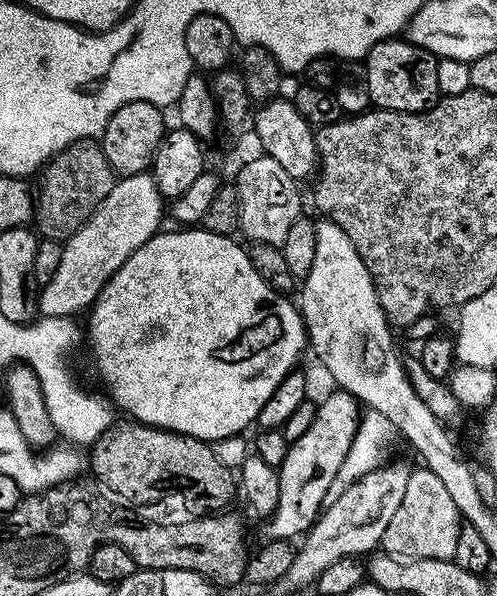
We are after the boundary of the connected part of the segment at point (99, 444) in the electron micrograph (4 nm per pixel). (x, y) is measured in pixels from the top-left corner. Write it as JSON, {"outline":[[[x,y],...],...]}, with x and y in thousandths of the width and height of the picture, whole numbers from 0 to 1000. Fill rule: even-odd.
{"outline":[[[233,703],[191,743],[181,747],[179,758],[179,792],[183,785],[185,795],[209,812],[205,817],[225,834],[264,849],[312,846],[318,839],[332,837],[342,826],[362,826],[372,837],[400,844],[402,861],[441,862],[463,854],[457,851],[463,849],[465,837],[477,832],[477,805],[467,787],[455,785],[445,768],[437,768],[431,750],[419,740],[398,738],[362,725],[342,725],[330,718],[310,718],[306,711],[288,711],[282,705]]]}

